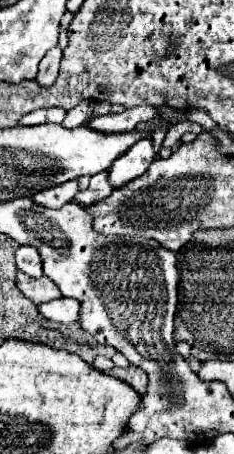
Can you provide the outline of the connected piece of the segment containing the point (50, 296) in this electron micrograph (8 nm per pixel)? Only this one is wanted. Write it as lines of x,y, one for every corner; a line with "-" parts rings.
18,270
16,274
16,286
18,290
30,298
34,304
42,304
42,302
50,302
50,300
56,300
60,298
60,290
56,288
56,284
52,280
48,280
46,276
42,278
30,278
26,276
24,272

